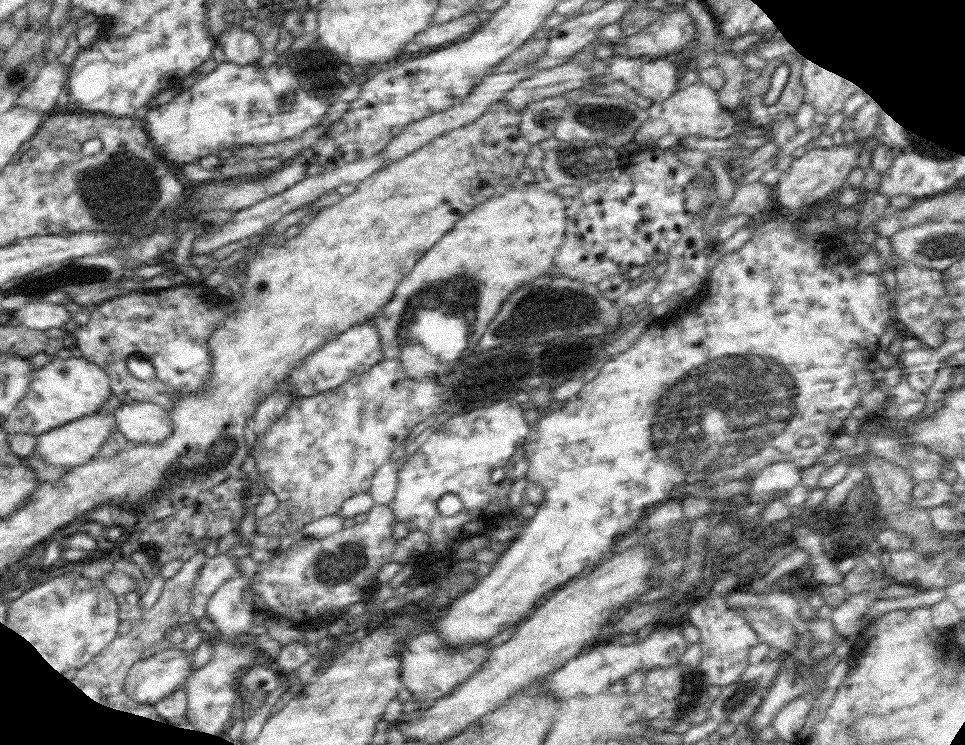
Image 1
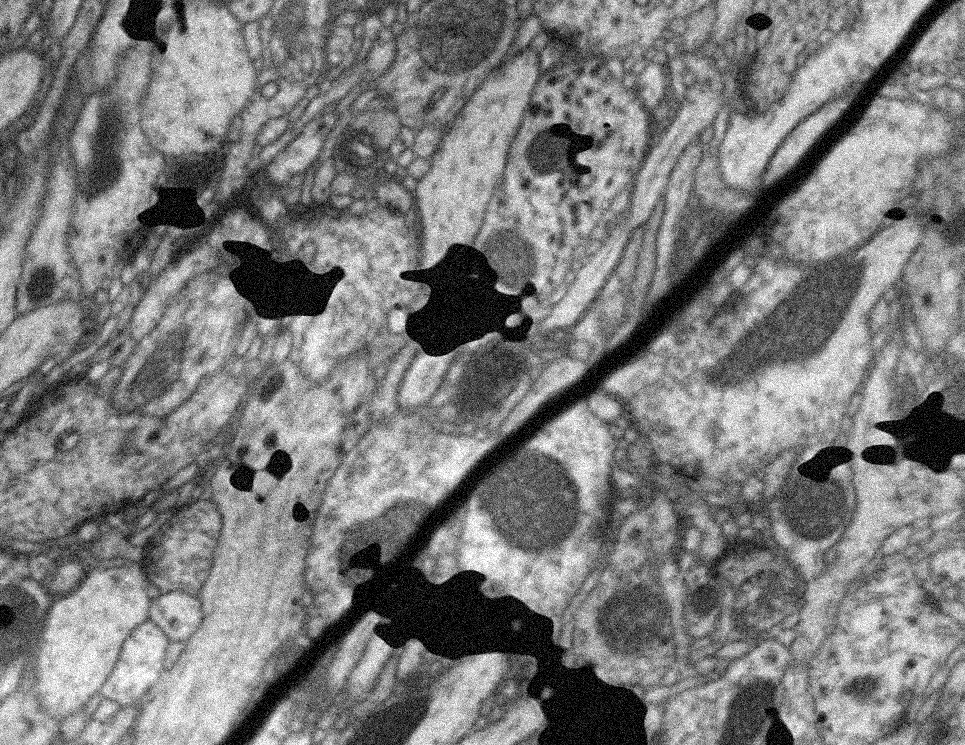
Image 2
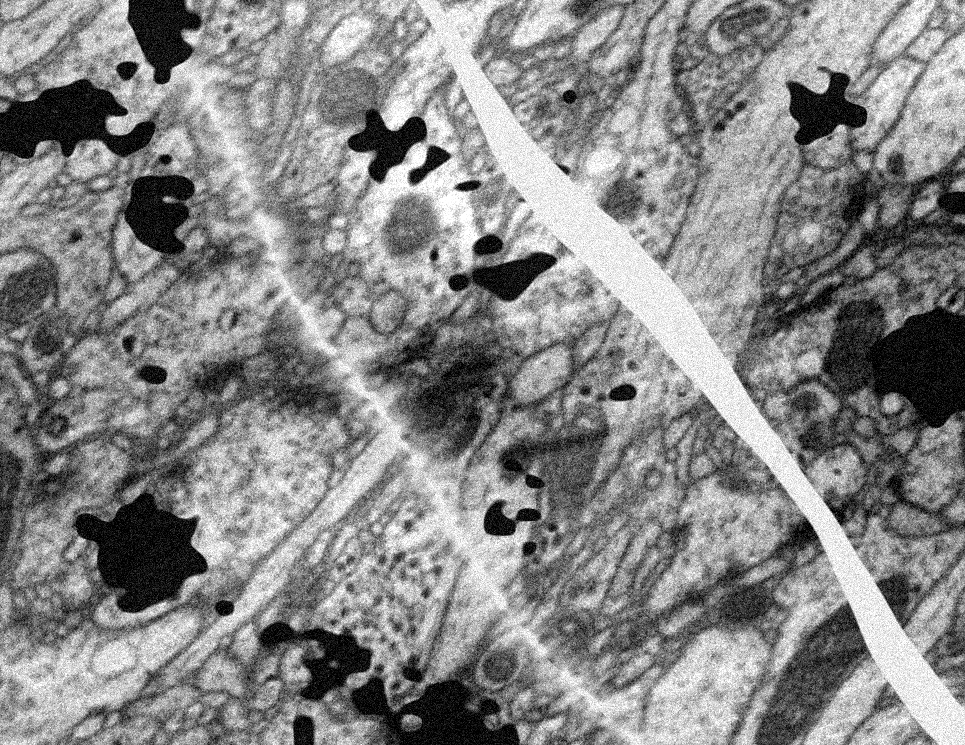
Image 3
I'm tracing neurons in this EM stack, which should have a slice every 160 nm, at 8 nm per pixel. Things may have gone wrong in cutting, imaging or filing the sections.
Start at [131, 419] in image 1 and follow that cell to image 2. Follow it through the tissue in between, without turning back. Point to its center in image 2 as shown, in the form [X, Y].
[175, 615]

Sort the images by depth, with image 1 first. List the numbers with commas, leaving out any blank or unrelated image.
1, 3, 2

